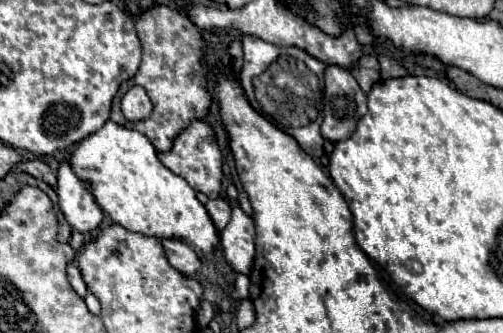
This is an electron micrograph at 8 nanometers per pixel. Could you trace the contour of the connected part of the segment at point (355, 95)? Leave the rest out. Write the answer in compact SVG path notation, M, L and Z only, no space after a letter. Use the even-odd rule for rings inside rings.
M329 66L325 72L325 108L321 136L341 142L351 136L361 116L367 114L367 96L349 70Z

